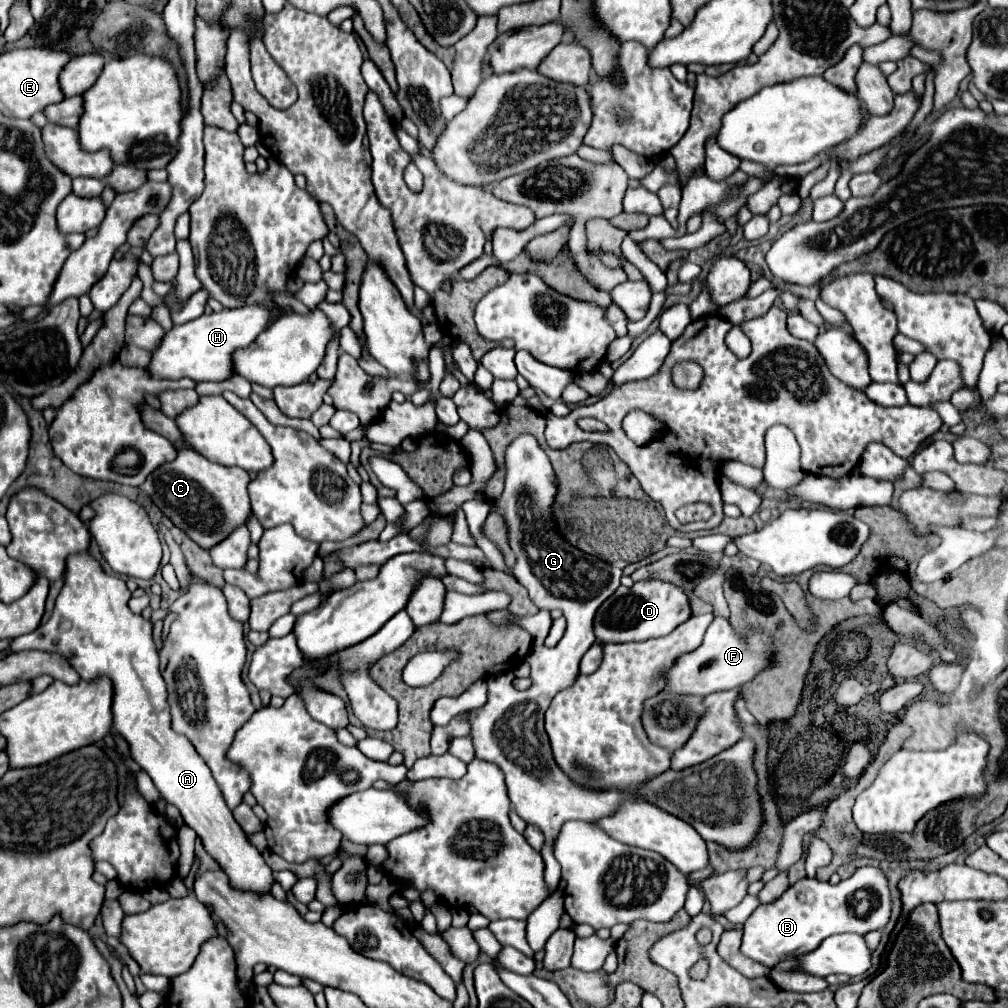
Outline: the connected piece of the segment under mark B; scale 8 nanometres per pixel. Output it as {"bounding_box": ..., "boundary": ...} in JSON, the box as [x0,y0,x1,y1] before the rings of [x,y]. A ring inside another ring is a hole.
{"bounding_box":[742,866,892,968],"boundary":[[[874,866],[858,868],[850,878],[832,886],[828,882],[804,878],[790,886],[778,900],[770,904],[762,904],[746,922],[744,922],[744,938],[742,952],[748,958],[760,960],[768,968],[776,966],[788,956],[802,956],[820,946],[820,942],[832,934],[856,932],[868,934],[872,930],[880,930],[888,924],[892,912],[892,894],[888,886],[888,876],[884,870]],[[860,898],[870,902],[870,914],[858,912]]]}

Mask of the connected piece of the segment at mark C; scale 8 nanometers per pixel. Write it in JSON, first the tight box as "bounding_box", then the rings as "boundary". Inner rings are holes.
{"bounding_box":[140,446,252,550],"boundary":[[[184,446],[178,450],[176,460],[156,468],[140,490],[146,492],[152,502],[200,548],[210,550],[226,540],[238,526],[244,526],[252,516],[248,482],[248,472],[240,468],[224,468],[198,454],[194,448]]]}

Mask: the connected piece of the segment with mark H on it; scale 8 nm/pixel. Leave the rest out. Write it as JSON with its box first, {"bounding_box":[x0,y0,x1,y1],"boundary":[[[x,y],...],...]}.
{"bounding_box":[148,304,276,382],"boundary":[[[262,304],[242,306],[234,310],[214,312],[210,316],[200,316],[188,324],[174,326],[162,340],[162,346],[154,352],[148,370],[160,378],[192,378],[196,382],[222,382],[234,376],[232,354],[240,348],[250,346],[272,322],[276,312]]]}

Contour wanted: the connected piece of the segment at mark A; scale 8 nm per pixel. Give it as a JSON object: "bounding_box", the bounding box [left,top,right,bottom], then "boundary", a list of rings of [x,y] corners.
{"bounding_box":[8,550,274,896],"boundary":[[[88,550],[70,554],[64,568],[64,588],[56,598],[50,620],[38,626],[36,632],[12,640],[8,650],[22,652],[28,648],[48,648],[48,652],[68,656],[84,680],[110,676],[114,682],[114,730],[130,744],[132,758],[146,770],[164,800],[180,808],[184,822],[198,834],[204,850],[224,870],[232,888],[264,896],[274,884],[272,870],[234,820],[204,760],[192,744],[188,744],[186,736],[180,736],[170,728],[168,692],[158,670],[152,624],[128,608],[130,596],[132,592],[126,582],[106,574]]]}

